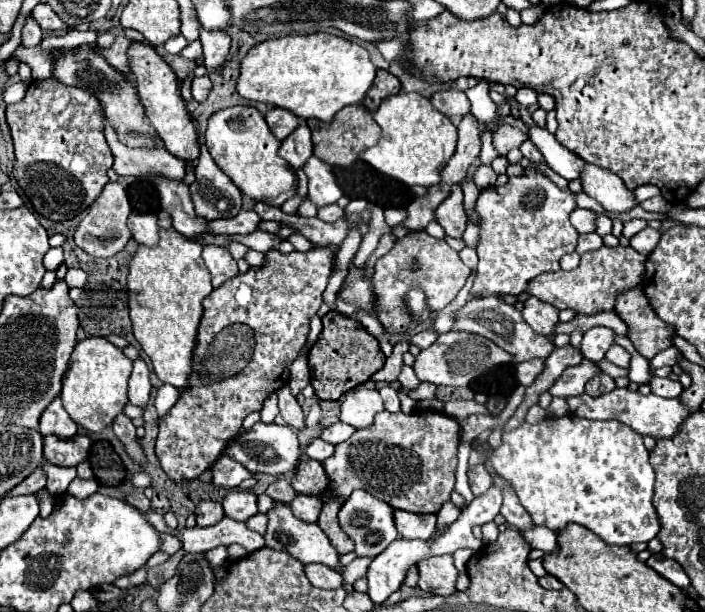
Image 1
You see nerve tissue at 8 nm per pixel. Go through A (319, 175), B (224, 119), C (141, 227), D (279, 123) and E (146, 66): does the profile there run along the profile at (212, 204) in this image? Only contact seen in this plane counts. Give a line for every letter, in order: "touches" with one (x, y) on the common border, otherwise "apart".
A: apart
B: touches (218, 166)
C: apart
D: apart
E: touches (197, 135)

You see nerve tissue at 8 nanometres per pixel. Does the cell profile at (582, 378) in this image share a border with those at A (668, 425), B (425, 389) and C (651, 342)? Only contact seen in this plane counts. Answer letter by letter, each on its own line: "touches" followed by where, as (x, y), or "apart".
A: touches (574, 395)
B: apart
C: apart

